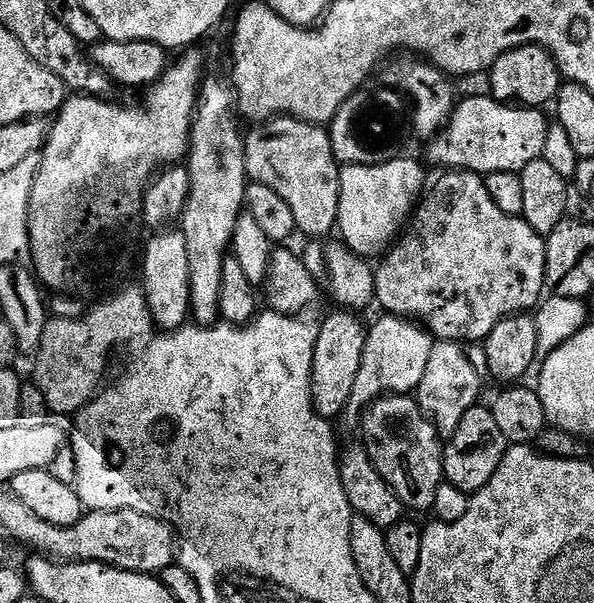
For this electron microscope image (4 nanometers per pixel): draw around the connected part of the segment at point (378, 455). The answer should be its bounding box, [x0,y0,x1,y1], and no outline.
[359,394,445,512]

